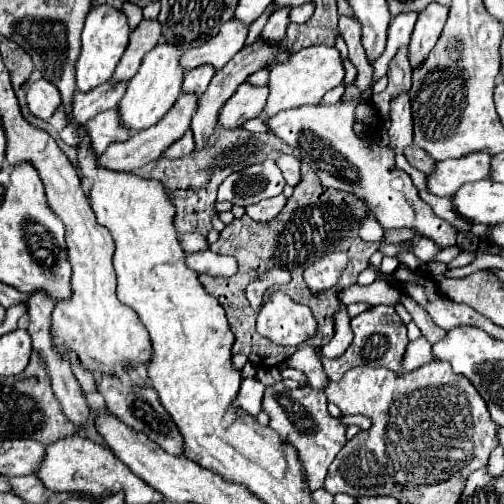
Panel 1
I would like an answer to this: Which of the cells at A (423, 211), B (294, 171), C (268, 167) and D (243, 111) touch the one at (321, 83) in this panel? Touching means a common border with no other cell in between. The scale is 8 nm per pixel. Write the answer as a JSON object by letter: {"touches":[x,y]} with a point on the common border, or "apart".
{"A":{"touches":[293,107]},"B":"apart","C":"apart","D":{"touches":[265,100]}}

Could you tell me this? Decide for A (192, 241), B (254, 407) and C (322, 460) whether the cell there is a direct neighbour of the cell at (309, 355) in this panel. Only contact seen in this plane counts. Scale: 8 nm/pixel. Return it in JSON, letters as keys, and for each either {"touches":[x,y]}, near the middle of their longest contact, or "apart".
{"A":"apart","B":"apart","C":{"touches":[313,387]}}

